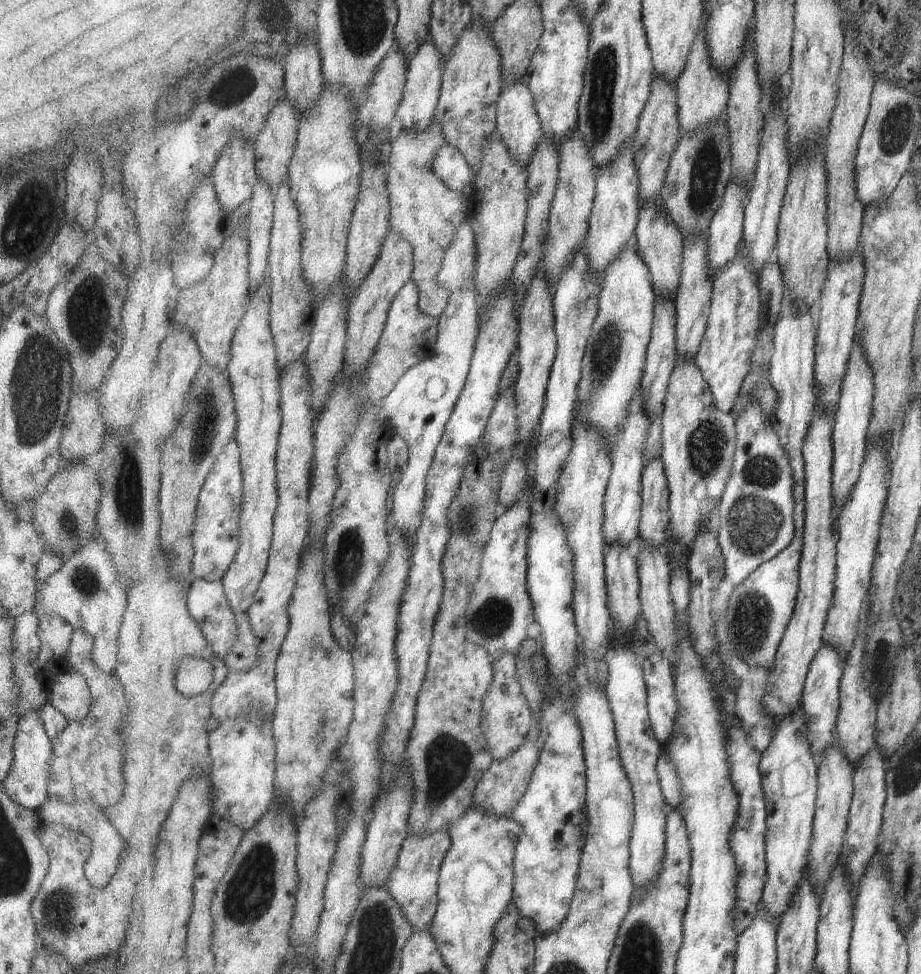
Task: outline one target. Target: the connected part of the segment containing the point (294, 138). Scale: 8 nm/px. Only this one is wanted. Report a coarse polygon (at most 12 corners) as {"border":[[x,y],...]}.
{"border":[[283,98],[253,144],[259,179],[288,180],[300,114]]}

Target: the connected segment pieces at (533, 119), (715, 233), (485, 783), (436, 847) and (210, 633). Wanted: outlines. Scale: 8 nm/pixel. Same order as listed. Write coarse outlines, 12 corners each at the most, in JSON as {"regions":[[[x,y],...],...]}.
{"regions":[[[505,80],[496,121],[527,169],[545,138],[529,84]],[[731,181],[708,235],[710,274],[738,255],[749,185]],[[527,740],[494,760],[474,805],[513,817],[528,793],[541,751]],[[447,831],[410,832],[387,888],[414,932],[431,928]],[[193,577],[193,619],[217,656],[237,644],[234,611],[222,580]]]}

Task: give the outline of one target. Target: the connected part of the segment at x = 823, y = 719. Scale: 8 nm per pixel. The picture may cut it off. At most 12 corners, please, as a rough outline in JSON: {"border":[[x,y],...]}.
{"border":[[825,641],[802,708],[819,757],[837,741],[845,656]]}

